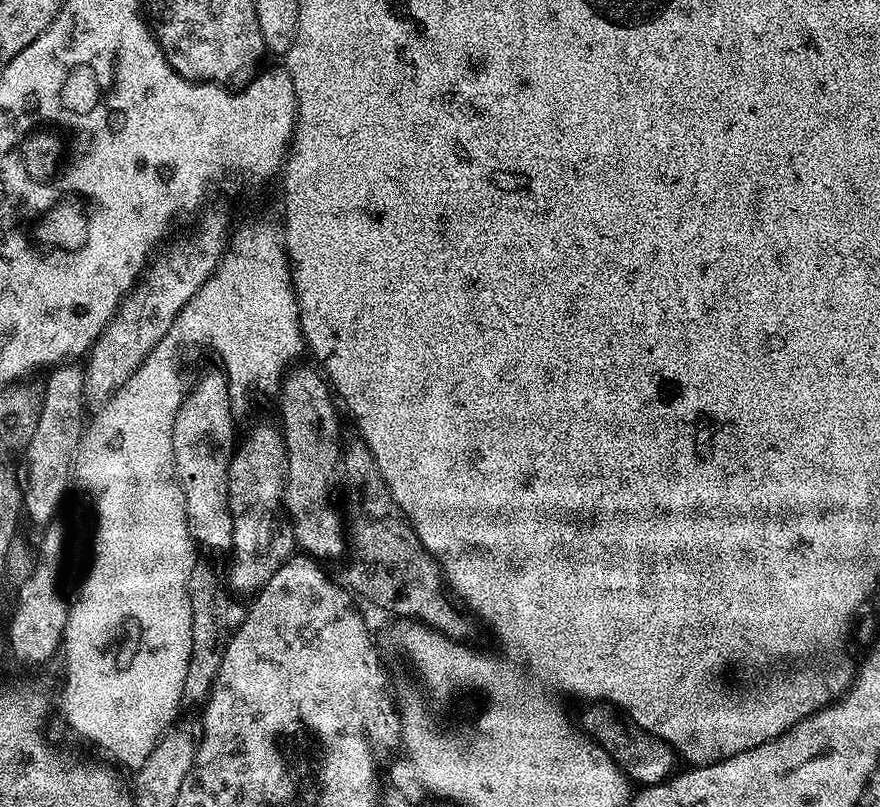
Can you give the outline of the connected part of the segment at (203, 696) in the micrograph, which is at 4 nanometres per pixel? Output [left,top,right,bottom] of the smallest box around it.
[180,564,232,709]

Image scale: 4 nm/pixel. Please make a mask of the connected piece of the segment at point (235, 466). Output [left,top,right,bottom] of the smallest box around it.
[228,426,297,593]

